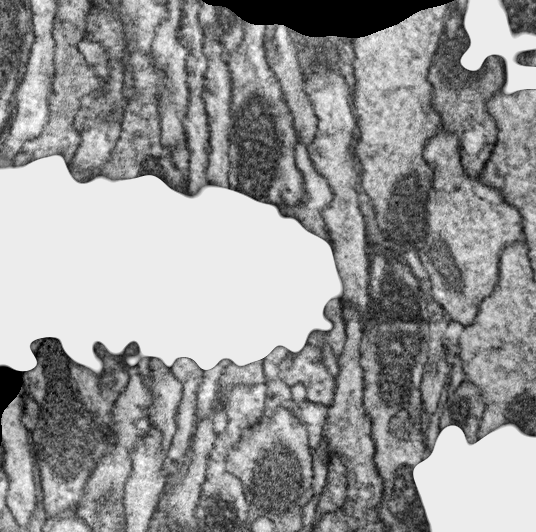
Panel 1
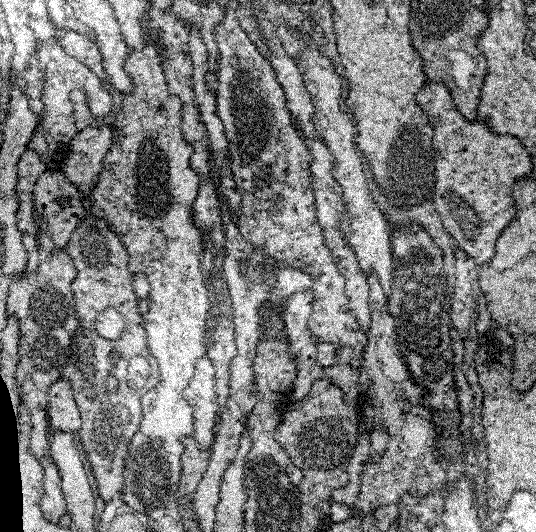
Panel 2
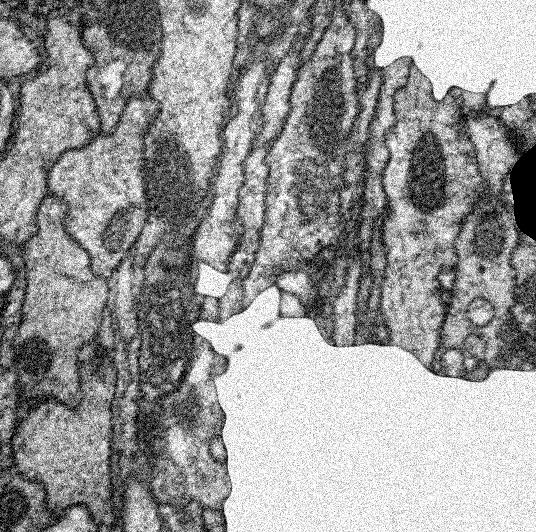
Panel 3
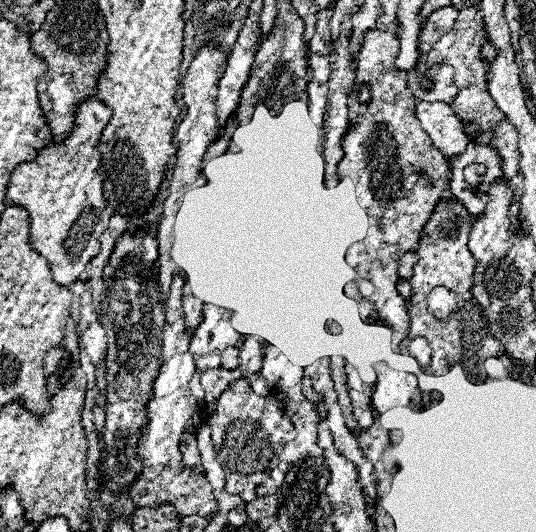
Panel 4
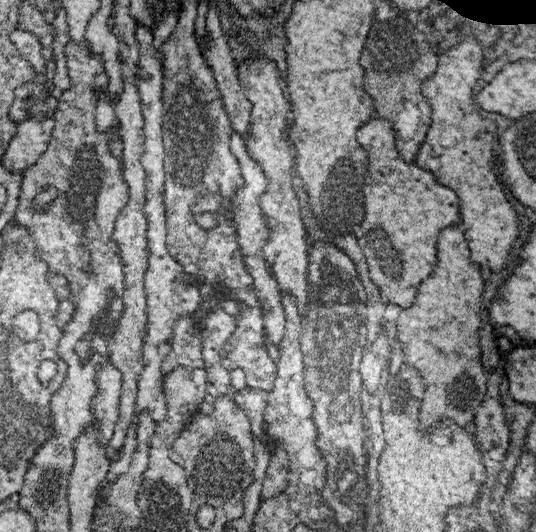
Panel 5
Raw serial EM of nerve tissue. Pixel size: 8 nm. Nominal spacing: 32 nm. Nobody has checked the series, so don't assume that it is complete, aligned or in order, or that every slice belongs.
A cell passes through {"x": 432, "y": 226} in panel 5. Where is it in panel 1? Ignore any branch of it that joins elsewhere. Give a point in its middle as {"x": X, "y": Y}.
{"x": 467, "y": 223}

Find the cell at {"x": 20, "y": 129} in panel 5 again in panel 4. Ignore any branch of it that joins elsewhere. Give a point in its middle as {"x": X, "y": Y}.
{"x": 437, "y": 120}

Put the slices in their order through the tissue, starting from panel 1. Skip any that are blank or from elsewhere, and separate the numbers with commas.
1, 5, 4, 2, 3

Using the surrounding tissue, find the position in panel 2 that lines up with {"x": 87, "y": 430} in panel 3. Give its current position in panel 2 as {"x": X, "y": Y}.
{"x": 508, "y": 417}

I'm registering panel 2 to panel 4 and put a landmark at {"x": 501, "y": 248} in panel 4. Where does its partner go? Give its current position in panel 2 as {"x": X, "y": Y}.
{"x": 45, "y": 278}

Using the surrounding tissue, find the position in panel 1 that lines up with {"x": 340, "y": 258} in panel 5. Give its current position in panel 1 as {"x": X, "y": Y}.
{"x": 403, "y": 275}

